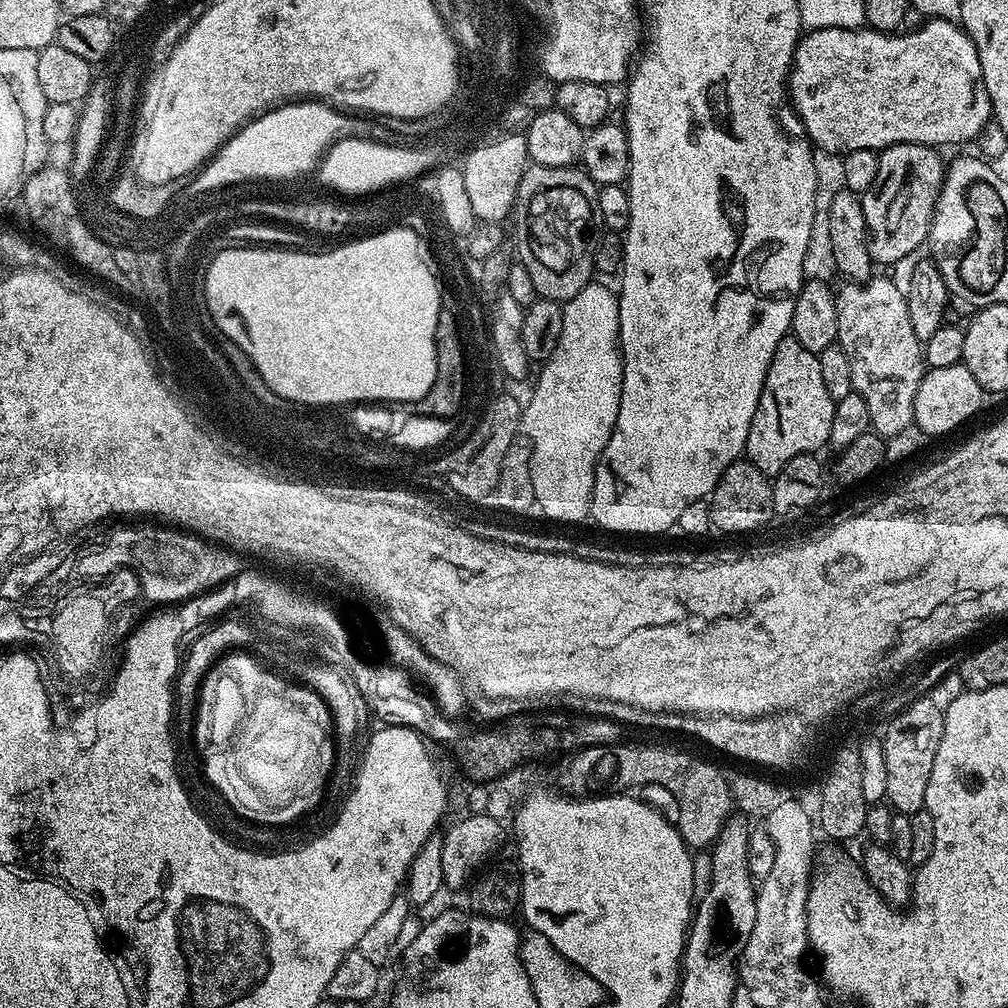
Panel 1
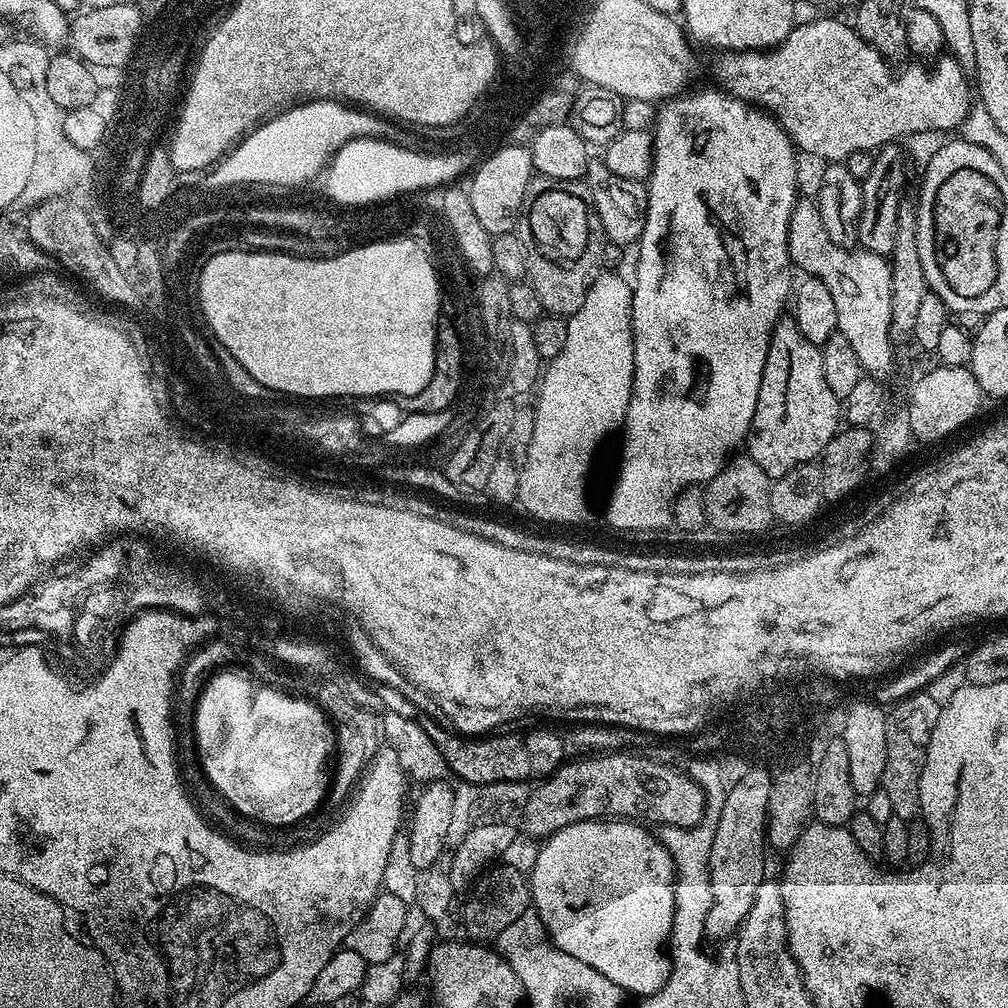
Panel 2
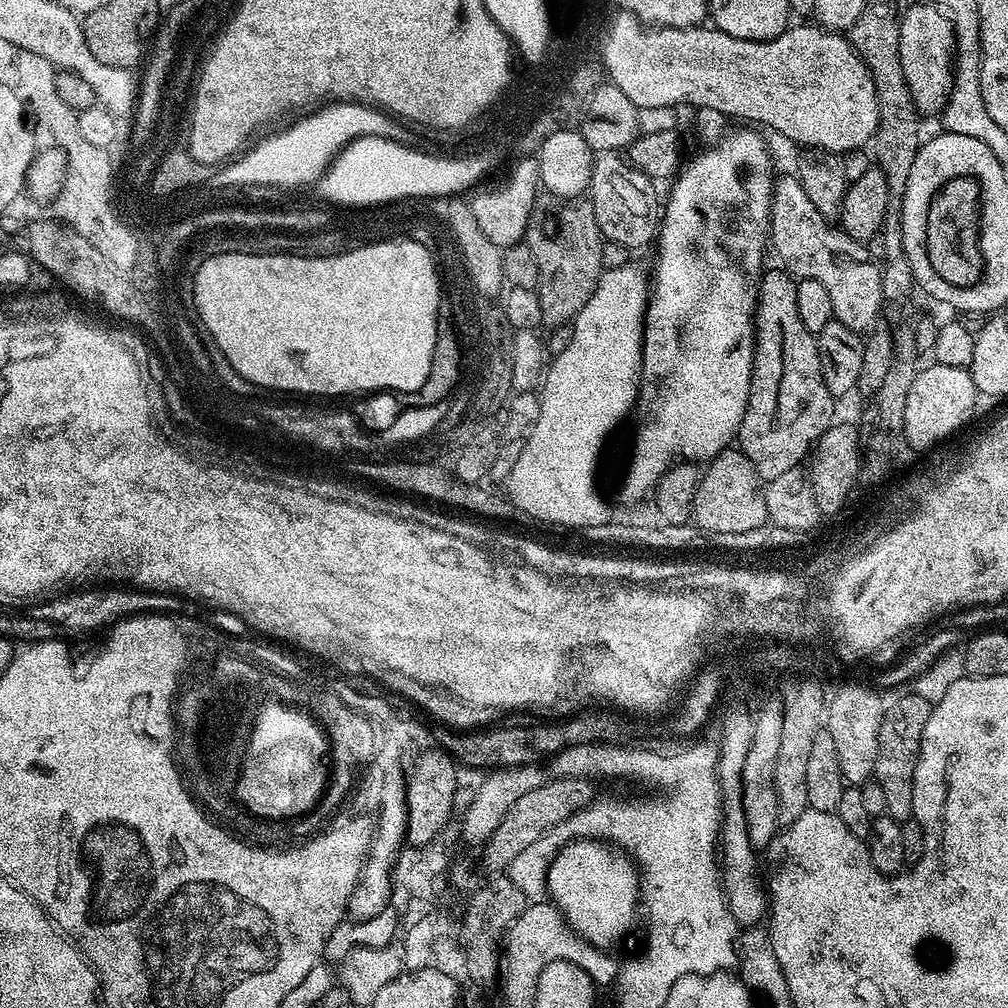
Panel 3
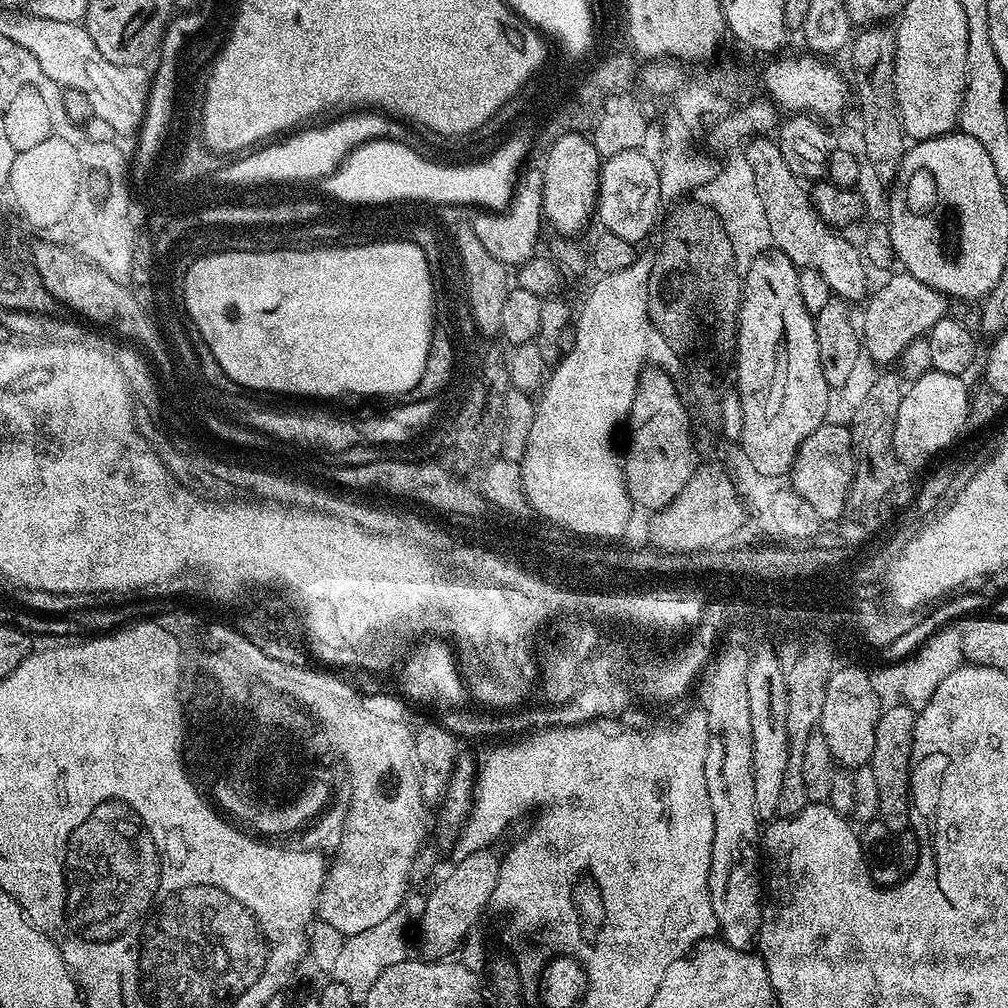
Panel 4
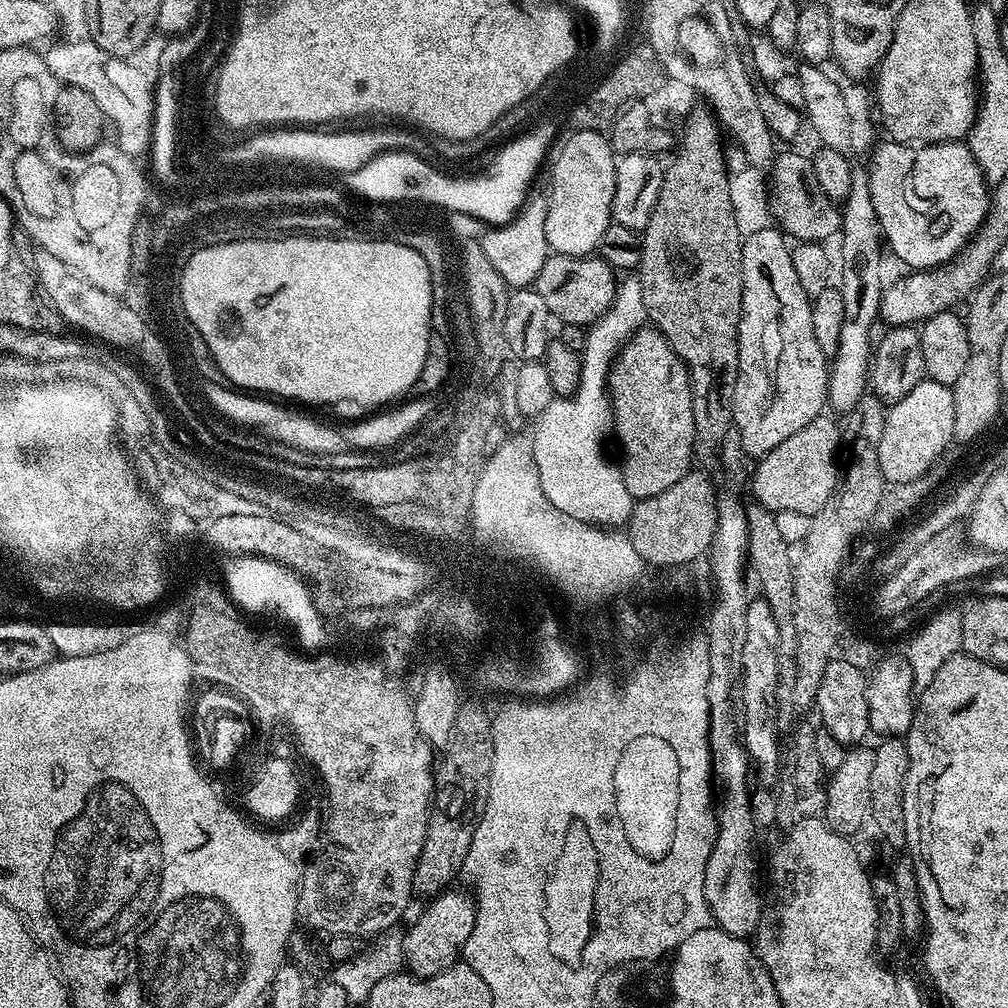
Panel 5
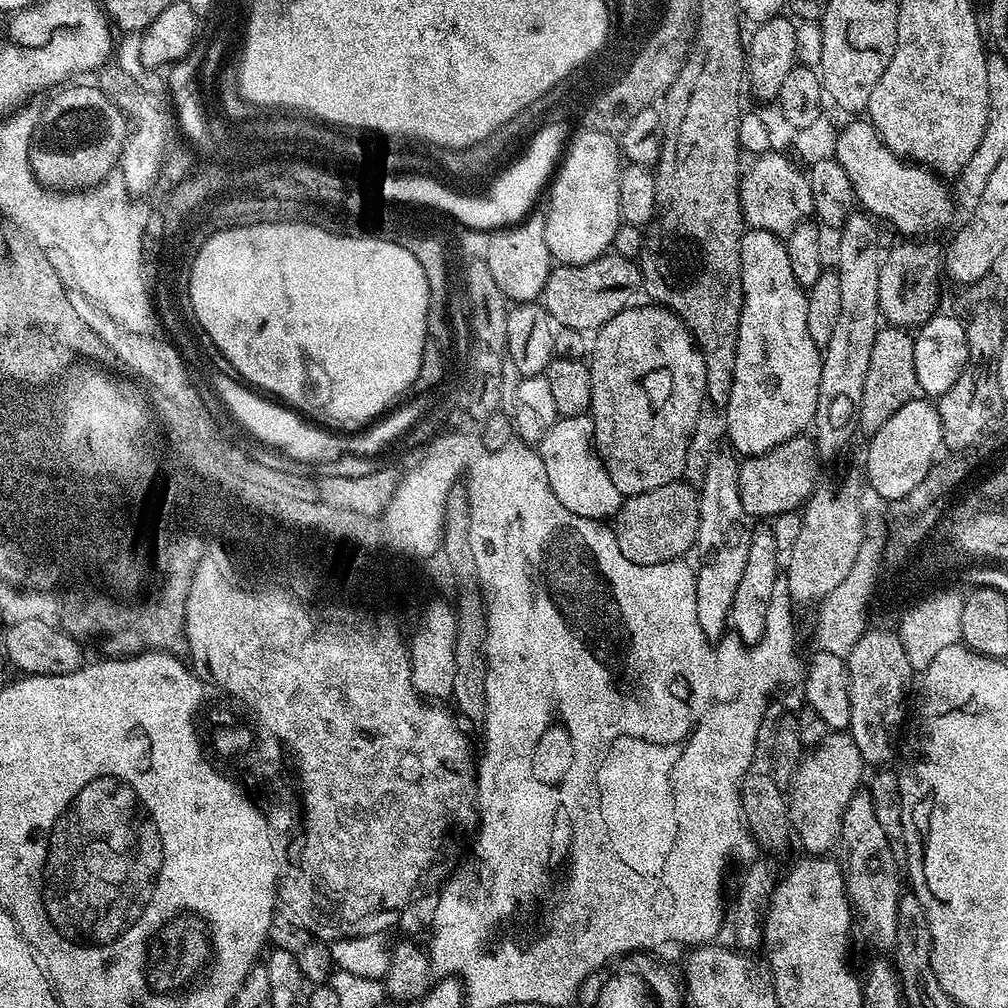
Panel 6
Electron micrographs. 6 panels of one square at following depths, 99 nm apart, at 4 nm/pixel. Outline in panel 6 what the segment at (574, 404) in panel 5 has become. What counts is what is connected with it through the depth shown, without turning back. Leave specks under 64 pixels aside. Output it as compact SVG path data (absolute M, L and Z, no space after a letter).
M566 416L557 419L554 426L540 439L538 451L542 458L542 466L546 466L546 478L550 482L550 490L573 514L591 520L607 521L615 517L622 503L618 486L610 482L610 474L606 474L604 464L596 453L596 445L592 443L592 417Z

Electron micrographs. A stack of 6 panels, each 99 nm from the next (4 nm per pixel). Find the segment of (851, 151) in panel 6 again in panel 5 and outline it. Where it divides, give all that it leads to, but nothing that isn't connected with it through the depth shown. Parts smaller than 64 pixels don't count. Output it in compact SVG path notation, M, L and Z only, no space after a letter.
M885 139L885 144L880 144L872 152L872 164L867 165L869 176L870 198L874 202L874 210L878 210L878 218L880 219L880 231L883 239L886 241L886 248L893 252L898 259L912 270L927 270L929 268L941 268L958 255L965 248L973 236L983 226L985 220L988 219L988 201L990 199L990 185L985 180L982 170L974 162L974 158L970 154L967 143L951 140L945 144L921 144L913 146L911 144L898 144L895 140Z

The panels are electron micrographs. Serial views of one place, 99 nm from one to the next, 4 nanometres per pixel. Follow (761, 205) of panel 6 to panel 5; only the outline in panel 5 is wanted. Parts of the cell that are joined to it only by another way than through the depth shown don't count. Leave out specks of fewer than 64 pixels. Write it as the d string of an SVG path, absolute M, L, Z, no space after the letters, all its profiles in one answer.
M781 151L770 169L770 175L776 179L776 193L772 192L770 196L771 215L776 215L775 223L793 241L828 242L832 235L833 239L840 232L841 205L822 194L822 186L818 186L818 178L814 178L812 161L807 155Z

